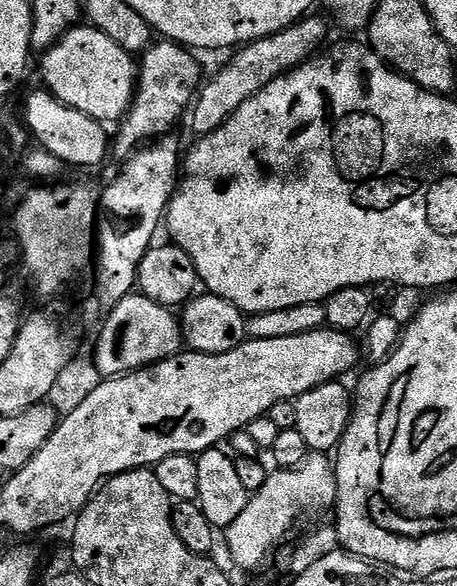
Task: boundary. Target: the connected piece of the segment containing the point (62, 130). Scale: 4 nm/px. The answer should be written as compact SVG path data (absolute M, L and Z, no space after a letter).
M39 89L34 91L24 102L24 118L22 117L22 122L26 127L27 133L39 145L45 146L50 152L54 152L54 156L58 156L58 160L62 160L69 167L96 166L104 157L107 159L110 154L110 134L104 131L107 130L105 123L94 120L90 116L86 116L66 104L62 104L57 98L52 97L47 89Z

